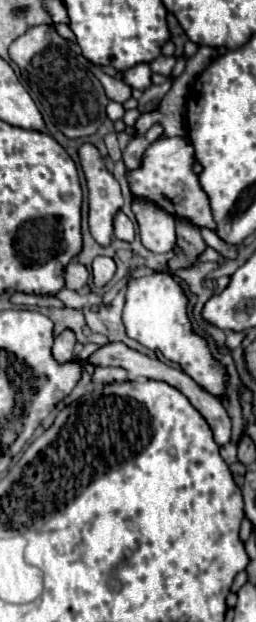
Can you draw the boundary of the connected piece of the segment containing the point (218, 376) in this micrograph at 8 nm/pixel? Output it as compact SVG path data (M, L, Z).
M154 272L150 276L134 278L128 282L126 306L124 306L124 326L130 338L138 340L150 350L160 350L166 360L182 366L182 370L196 380L206 392L220 396L224 392L224 374L220 366L212 360L206 342L190 330L190 320L186 314L186 298L182 288L170 272Z

